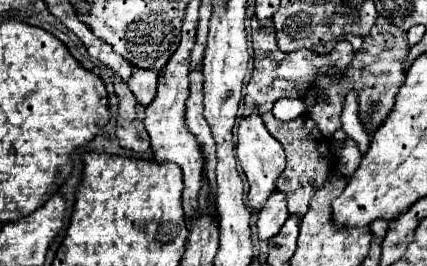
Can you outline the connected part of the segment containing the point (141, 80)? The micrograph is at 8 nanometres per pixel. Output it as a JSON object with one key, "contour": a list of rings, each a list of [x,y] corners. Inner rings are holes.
{"contour":[[[133,67],[131,79],[129,79],[129,89],[133,91],[133,95],[139,99],[141,105],[149,105],[151,99],[155,97],[155,89],[157,89],[157,73],[153,71],[143,71],[139,67]]]}

